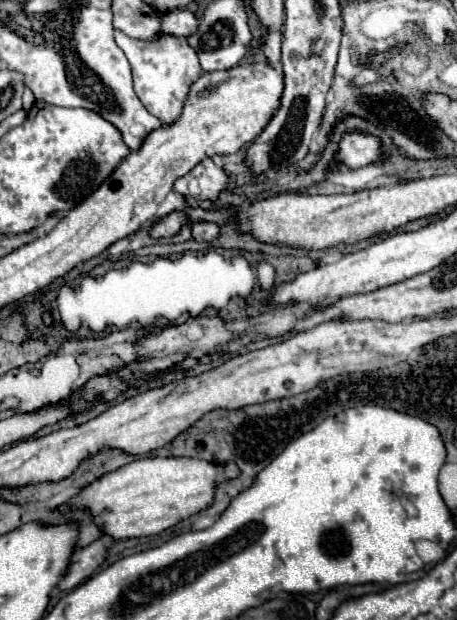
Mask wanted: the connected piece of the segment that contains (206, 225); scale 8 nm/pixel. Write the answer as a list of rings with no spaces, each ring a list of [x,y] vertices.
[[[193,222],[191,232],[193,232],[193,238],[197,242],[213,242],[213,240],[219,238],[219,232],[221,230],[213,222]]]

